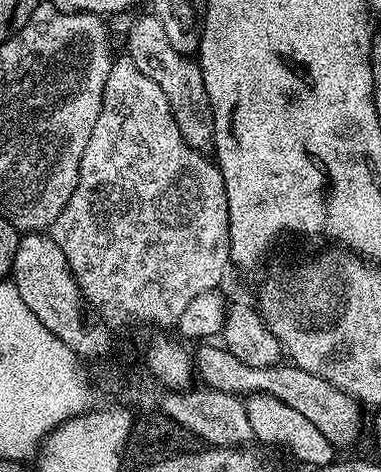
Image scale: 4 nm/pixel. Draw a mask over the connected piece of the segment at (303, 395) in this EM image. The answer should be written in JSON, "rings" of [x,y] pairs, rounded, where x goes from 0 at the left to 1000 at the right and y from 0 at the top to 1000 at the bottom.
{"rings":[[[533,729],[514,750],[507,750],[507,784],[535,820],[549,826],[577,826],[593,835],[622,835],[646,839],[654,835],[703,835],[727,847],[738,847],[738,856],[748,856],[759,864],[769,864],[777,873],[790,873],[790,881],[801,881],[801,890],[811,890],[811,898],[822,898],[832,907],[832,915],[843,915],[843,924],[853,924],[853,932],[864,932],[871,945],[898,949],[898,945],[921,945],[940,932],[942,909],[953,903],[953,877],[945,854],[916,841],[913,835],[898,835],[892,826],[882,826],[877,818],[866,818],[850,801],[835,801],[827,792],[814,792],[772,771],[735,771],[730,775],[709,775],[706,780],[664,780],[633,771],[633,763],[622,763],[622,754],[612,754],[583,731]]]}

